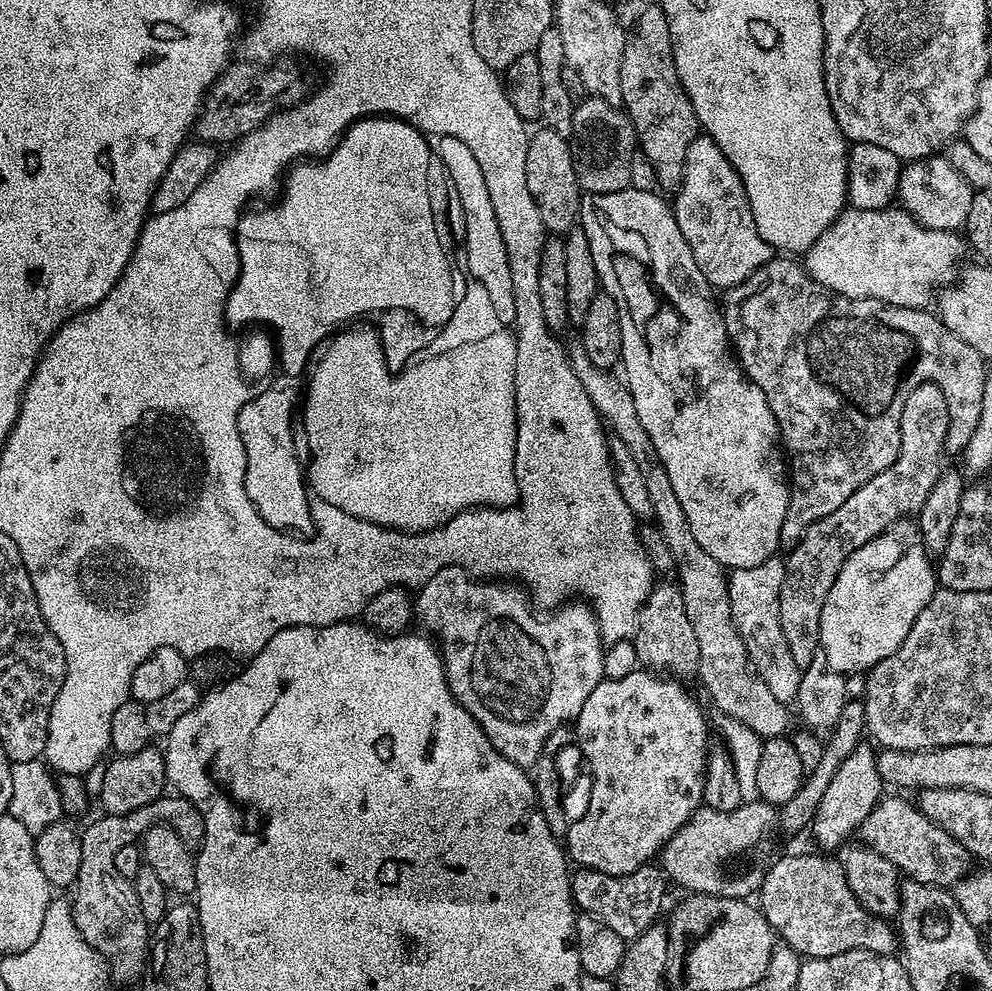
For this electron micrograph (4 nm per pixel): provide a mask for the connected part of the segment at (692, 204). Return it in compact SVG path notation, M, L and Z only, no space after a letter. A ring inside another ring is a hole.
M697 134L694 142L690 142L690 150L686 150L684 177L674 193L674 211L678 230L682 230L682 238L686 238L694 254L694 262L698 262L698 270L702 270L706 282L713 289L727 290L738 286L746 278L750 278L754 270L773 259L774 250L758 234L756 223L750 214L742 180L738 178L734 166L730 166L730 162L724 157L722 150L718 150L718 146L708 136Z

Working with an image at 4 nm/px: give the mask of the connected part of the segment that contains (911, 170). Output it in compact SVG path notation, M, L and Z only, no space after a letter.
M940 154L929 156L926 160L913 160L900 169L899 207L909 212L922 226L930 230L954 232L963 229L966 214L970 214L970 202L974 190L962 178L954 166Z

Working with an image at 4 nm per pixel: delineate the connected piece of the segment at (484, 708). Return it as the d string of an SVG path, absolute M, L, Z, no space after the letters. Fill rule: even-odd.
M454 564L438 570L426 583L420 585L415 593L414 616L417 621L421 620L429 628L429 630L427 629L429 633L436 632L434 640L439 647L440 657L444 660L444 673L448 679L452 697L471 714L474 722L478 722L478 726L482 726L486 738L490 738L490 746L494 746L494 750L498 750L498 754L502 754L502 758L508 758L510 762L528 770L535 764L538 754L542 754L542 746L546 742L546 738L550 738L550 734L554 730L575 721L577 714L580 713L586 702L586 698L590 698L590 693L594 691L594 686L598 686L601 680L605 679L603 660L606 648L600 638L600 622L596 619L596 613L584 602L576 602L580 604L568 602L557 607L551 614L535 616L532 613L533 605L530 603L527 591L521 590L519 587L516 589L512 584L491 584L488 580L475 580L474 577L468 575L472 575L469 569Z

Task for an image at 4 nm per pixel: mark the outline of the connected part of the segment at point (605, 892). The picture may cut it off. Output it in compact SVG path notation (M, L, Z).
M645 866L625 876L602 874L593 868L577 867L571 873L572 903L585 916L592 916L602 926L610 926L614 934L631 942L652 925L657 923L656 915L664 904L666 877L659 867Z

